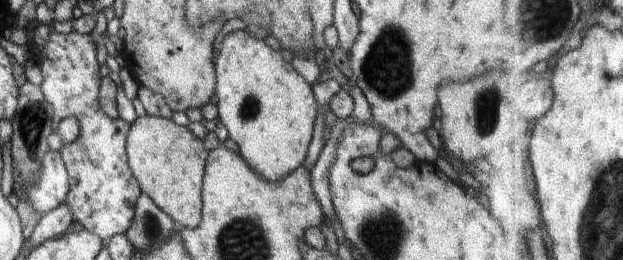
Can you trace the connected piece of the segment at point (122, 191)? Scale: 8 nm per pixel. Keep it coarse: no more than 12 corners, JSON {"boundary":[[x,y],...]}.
{"boundary":[[92,37],[28,41],[52,130],[76,117],[61,157],[72,220],[103,243],[126,234],[143,193],[131,125],[99,105]]}

